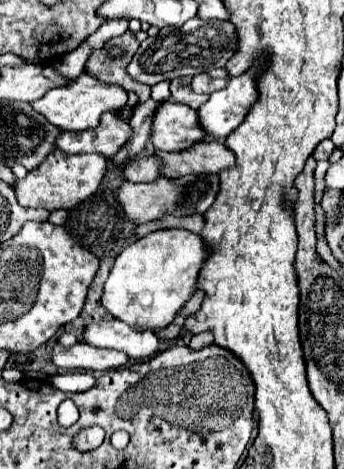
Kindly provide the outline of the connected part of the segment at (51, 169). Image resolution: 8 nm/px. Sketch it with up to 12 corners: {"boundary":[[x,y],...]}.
{"boundary":[[60,149],[16,181],[22,207],[72,209],[106,175],[104,155]]}

